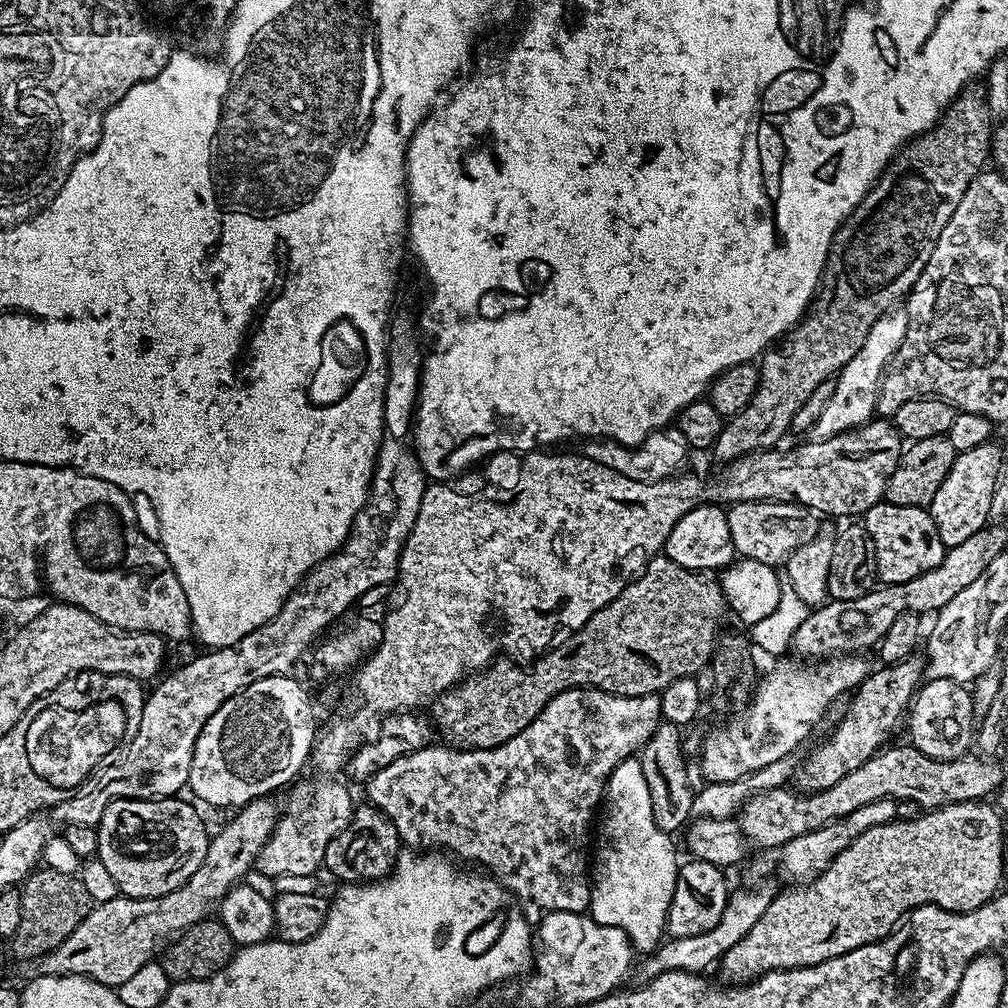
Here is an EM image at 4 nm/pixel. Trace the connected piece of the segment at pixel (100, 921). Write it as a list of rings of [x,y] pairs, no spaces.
[[[271,795],[258,796],[255,800],[245,804],[235,813],[236,816],[220,833],[213,835],[208,842],[204,864],[190,874],[190,878],[178,890],[170,890],[170,894],[162,894],[158,898],[130,898],[117,895],[113,900],[97,903],[78,922],[78,926],[65,940],[54,950],[36,957],[31,961],[31,975],[37,976],[85,976],[96,980],[99,984],[106,984],[110,988],[118,989],[120,984],[133,977],[135,973],[146,963],[154,960],[154,957],[173,938],[185,933],[193,924],[205,919],[208,912],[217,907],[221,898],[236,884],[245,879],[248,871],[253,871],[255,862],[260,856],[260,851],[266,846],[266,842],[276,829],[276,821],[280,819],[281,805],[272,801]]]

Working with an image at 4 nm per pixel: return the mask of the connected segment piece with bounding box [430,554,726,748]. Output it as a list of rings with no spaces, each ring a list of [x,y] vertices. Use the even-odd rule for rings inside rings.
[[[657,554],[649,560],[648,565],[644,567],[636,579],[631,580],[622,590],[622,594],[618,594],[618,598],[611,600],[606,606],[599,608],[594,615],[589,618],[580,628],[575,629],[571,633],[572,636],[565,644],[557,643],[555,646],[549,647],[543,653],[544,656],[537,662],[533,668],[523,668],[520,664],[515,664],[512,660],[504,660],[508,658],[497,658],[483,669],[482,674],[472,674],[460,681],[455,688],[448,689],[431,705],[431,719],[434,721],[435,727],[440,728],[449,736],[453,745],[461,748],[497,748],[502,742],[506,742],[510,738],[514,738],[514,734],[518,734],[522,730],[526,730],[526,726],[530,726],[530,722],[534,722],[534,718],[542,711],[546,705],[560,692],[564,692],[567,688],[599,688],[601,692],[609,692],[615,696],[655,696],[663,692],[666,686],[670,686],[670,682],[674,682],[683,676],[695,677],[696,672],[702,670],[710,664],[712,654],[716,651],[716,641],[721,635],[720,619],[726,615],[726,603],[723,590],[720,588],[720,581],[715,575],[709,574],[704,570],[694,568],[683,568],[678,566],[678,562],[671,560],[669,556]]]

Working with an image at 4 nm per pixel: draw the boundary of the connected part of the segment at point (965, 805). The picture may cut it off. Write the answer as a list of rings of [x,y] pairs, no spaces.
[[[980,800],[944,804],[941,808],[924,810],[911,818],[897,818],[888,824],[874,826],[870,830],[866,830],[866,834],[858,834],[858,838],[854,838],[854,842],[850,842],[850,846],[842,849],[828,863],[826,870],[822,870],[812,880],[799,886],[789,887],[789,892],[780,892],[777,896],[773,895],[769,899],[762,918],[758,918],[758,922],[754,922],[754,926],[750,926],[750,934],[746,934],[746,938],[742,938],[734,946],[730,946],[730,950],[724,952],[722,965],[724,964],[725,978],[723,977],[723,979],[728,982],[751,982],[757,976],[765,976],[767,972],[777,972],[787,968],[801,968],[802,966],[814,966],[818,962],[826,962],[830,958],[838,958],[858,946],[876,944],[880,940],[883,940],[885,936],[889,936],[892,933],[893,928],[908,913],[927,904],[933,904],[951,912],[969,912],[978,906],[982,906],[1001,891],[1002,885],[1000,885],[1000,879],[1004,876],[1004,824],[1000,821],[1002,819],[1001,813],[993,805],[992,808],[988,805],[988,802],[981,802]]]

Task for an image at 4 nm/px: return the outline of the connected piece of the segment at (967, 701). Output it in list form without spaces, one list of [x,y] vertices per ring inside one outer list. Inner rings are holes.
[[[928,680],[917,691],[906,716],[908,732],[912,735],[911,747],[935,760],[957,760],[969,751],[974,740],[974,717],[972,715],[972,693],[959,680]]]

